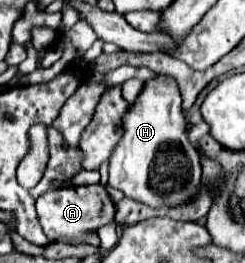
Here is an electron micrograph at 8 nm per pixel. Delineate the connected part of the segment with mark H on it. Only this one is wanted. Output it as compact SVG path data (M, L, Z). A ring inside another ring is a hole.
M157 76L145 84L137 102L123 118L123 138L117 144L111 160L109 160L109 186L121 190L125 198L137 200L151 208L161 206L185 206L197 198L201 192L201 162L197 148L187 140L187 122L181 108L181 94L177 82L169 76Z

